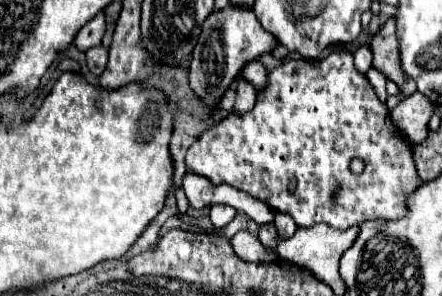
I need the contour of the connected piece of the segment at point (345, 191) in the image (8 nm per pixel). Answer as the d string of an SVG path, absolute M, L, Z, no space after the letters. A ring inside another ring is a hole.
M348 50L332 52L330 56L326 56L324 60L320 60L314 66L308 64L308 62L304 62L304 60L288 60L284 64L280 64L278 68L274 68L270 72L270 80L268 80L266 90L258 92L256 106L248 114L230 114L228 118L224 118L216 126L204 130L204 134L188 148L186 168L188 168L188 172L200 174L200 176L208 178L214 184L230 184L232 188L250 194L252 198L262 200L274 212L286 212L286 214L290 214L294 218L294 222L298 226L302 226L302 228L308 228L308 226L318 224L318 222L324 222L324 224L330 224L330 226L334 226L338 230L346 230L348 226L356 226L356 224L362 224L362 222L374 220L374 218L390 218L390 220L396 220L396 218L400 218L400 216L406 214L406 196L412 194L422 184L420 178L418 178L416 166L414 166L410 142L396 128L396 124L390 118L388 106L378 100L378 96L376 96L374 88L370 86L370 82L366 80L366 76L360 74L354 68L354 58L352 58L352 52L348 52ZM352 158L360 158L364 162L364 172L358 174L358 176L350 172L350 160ZM292 176L298 180L298 186L296 186L296 192L294 194L288 192L288 182L290 182Z

